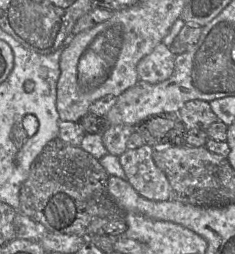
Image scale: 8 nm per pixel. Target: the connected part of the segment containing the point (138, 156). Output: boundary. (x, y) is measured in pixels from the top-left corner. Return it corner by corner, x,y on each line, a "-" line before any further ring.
144,144
136,149
126,149
119,156
127,181
144,198
153,201
171,199
171,187
165,173
155,164
154,148

